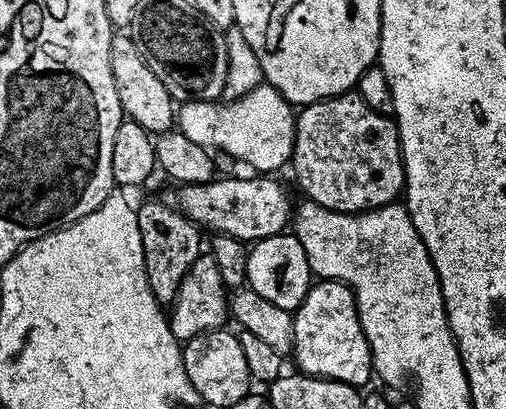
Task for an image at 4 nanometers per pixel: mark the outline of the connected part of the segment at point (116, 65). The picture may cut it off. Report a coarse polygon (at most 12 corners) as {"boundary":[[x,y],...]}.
{"boundary":[[129,34],[110,60],[123,116],[154,137],[176,123],[176,100]]}

